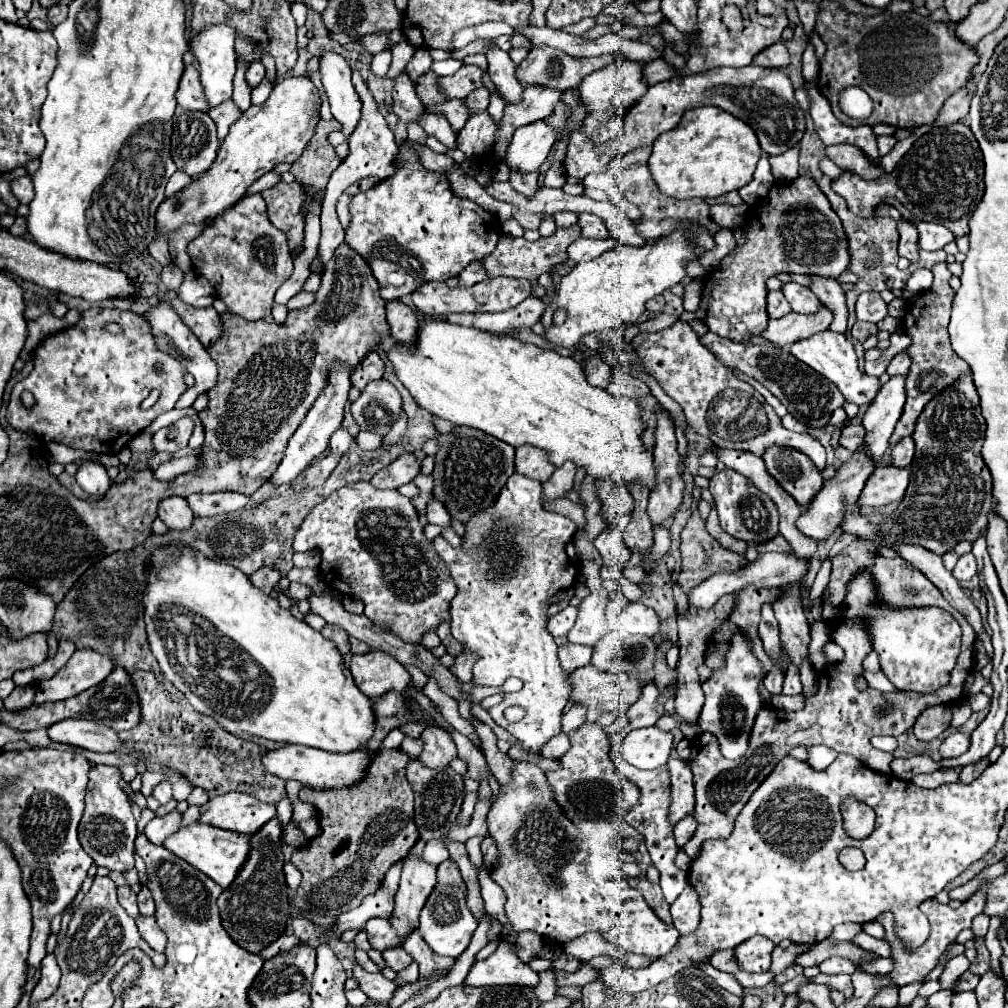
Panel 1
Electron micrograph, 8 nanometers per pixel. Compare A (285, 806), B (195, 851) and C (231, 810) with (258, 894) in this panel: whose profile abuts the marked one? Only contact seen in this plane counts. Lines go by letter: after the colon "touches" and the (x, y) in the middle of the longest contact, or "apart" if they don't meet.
A: touches (280, 821)
B: touches (242, 865)
C: touches (263, 825)

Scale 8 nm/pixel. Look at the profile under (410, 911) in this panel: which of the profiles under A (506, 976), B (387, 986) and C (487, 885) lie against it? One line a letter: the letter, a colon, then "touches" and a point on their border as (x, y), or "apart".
A: apart
B: apart
C: apart

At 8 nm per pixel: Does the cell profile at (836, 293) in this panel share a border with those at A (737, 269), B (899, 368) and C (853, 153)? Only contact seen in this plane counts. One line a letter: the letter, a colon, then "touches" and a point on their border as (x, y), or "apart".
A: touches (822, 275)
B: apart
C: apart

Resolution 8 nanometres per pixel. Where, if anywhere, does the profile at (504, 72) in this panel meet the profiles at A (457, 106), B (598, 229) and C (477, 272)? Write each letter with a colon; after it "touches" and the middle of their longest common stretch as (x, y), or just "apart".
A: apart
B: apart
C: apart

